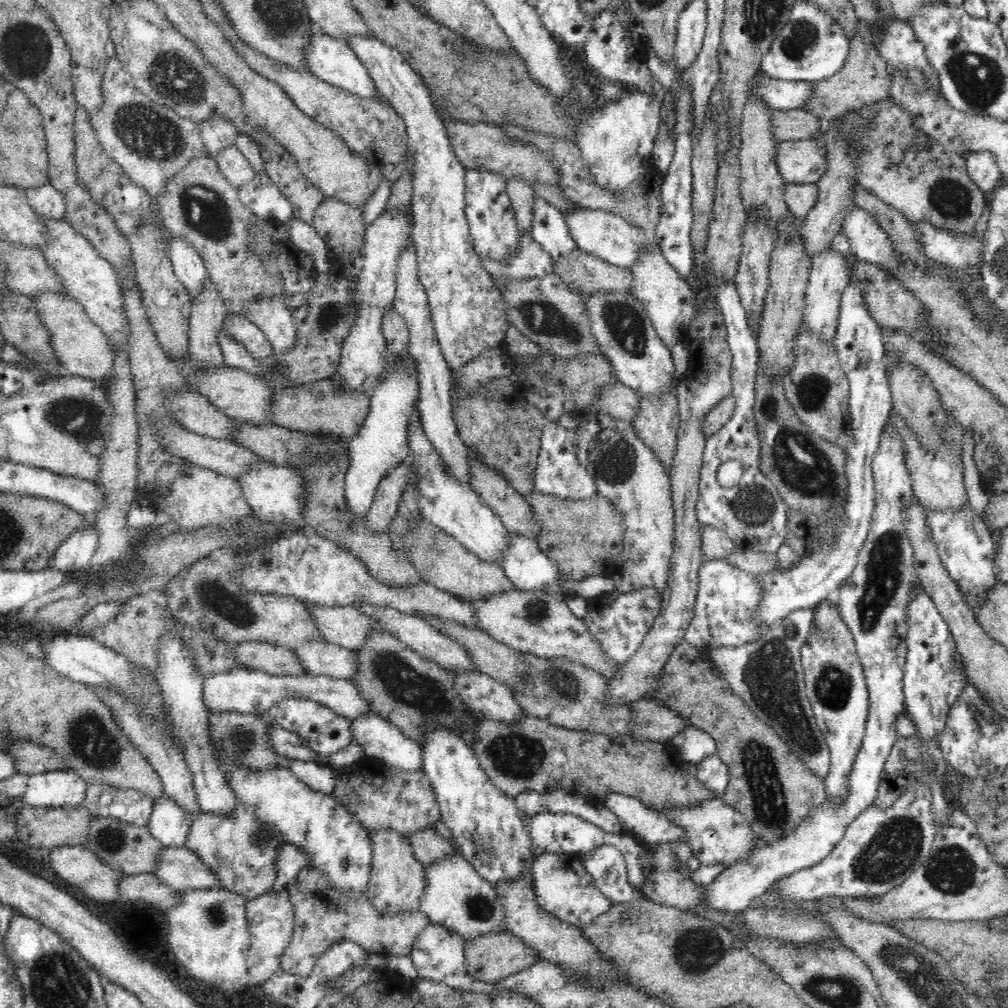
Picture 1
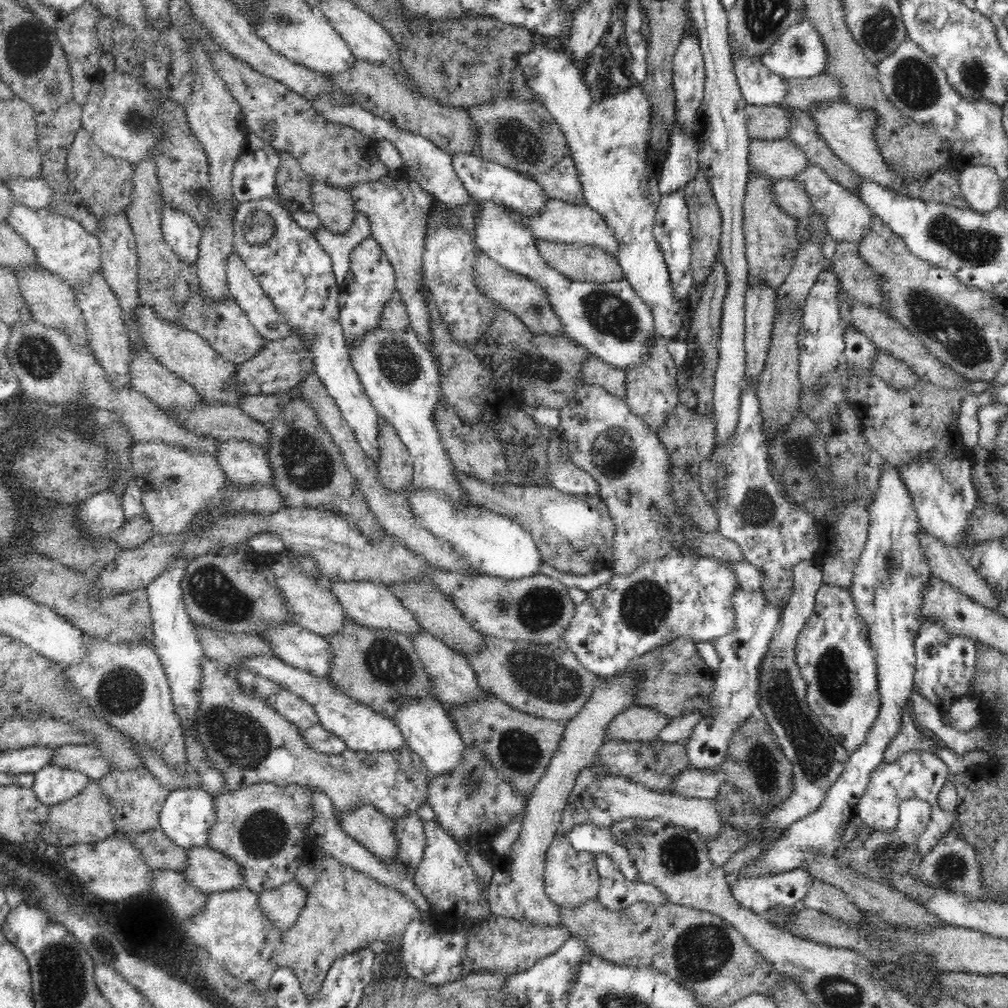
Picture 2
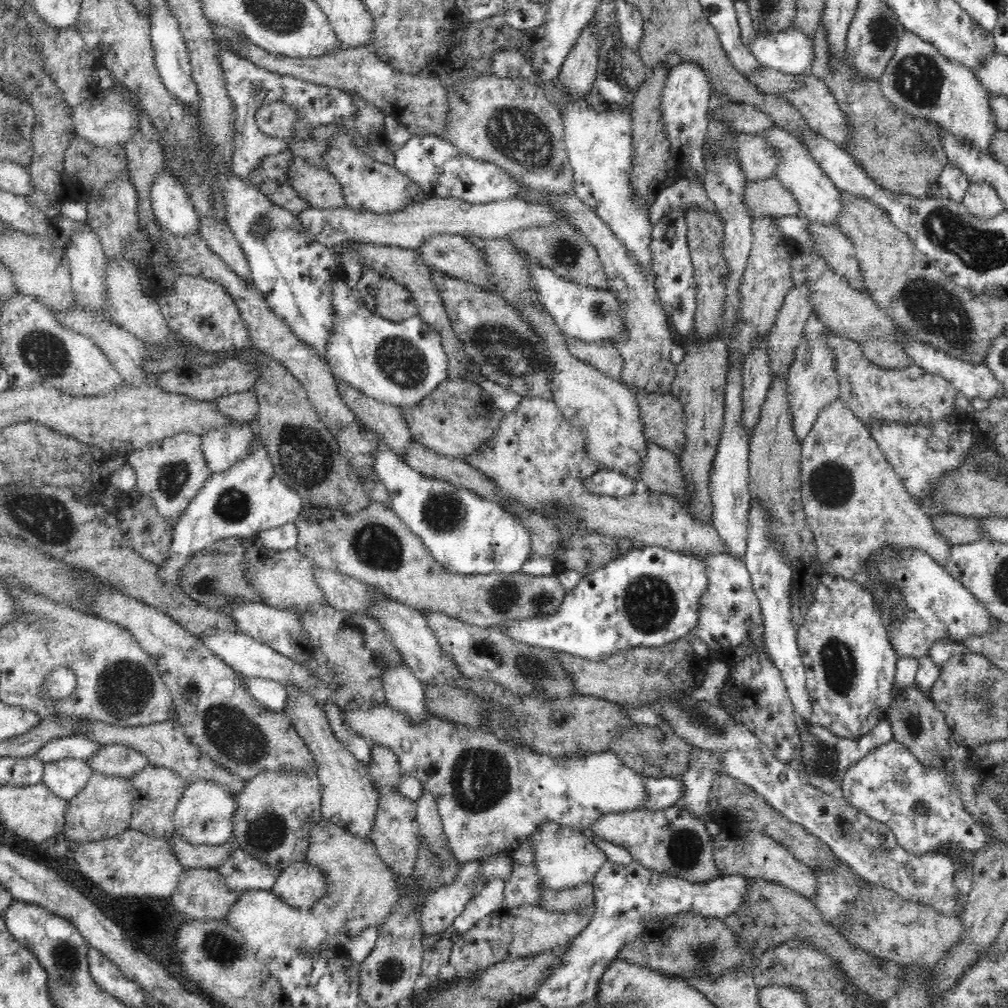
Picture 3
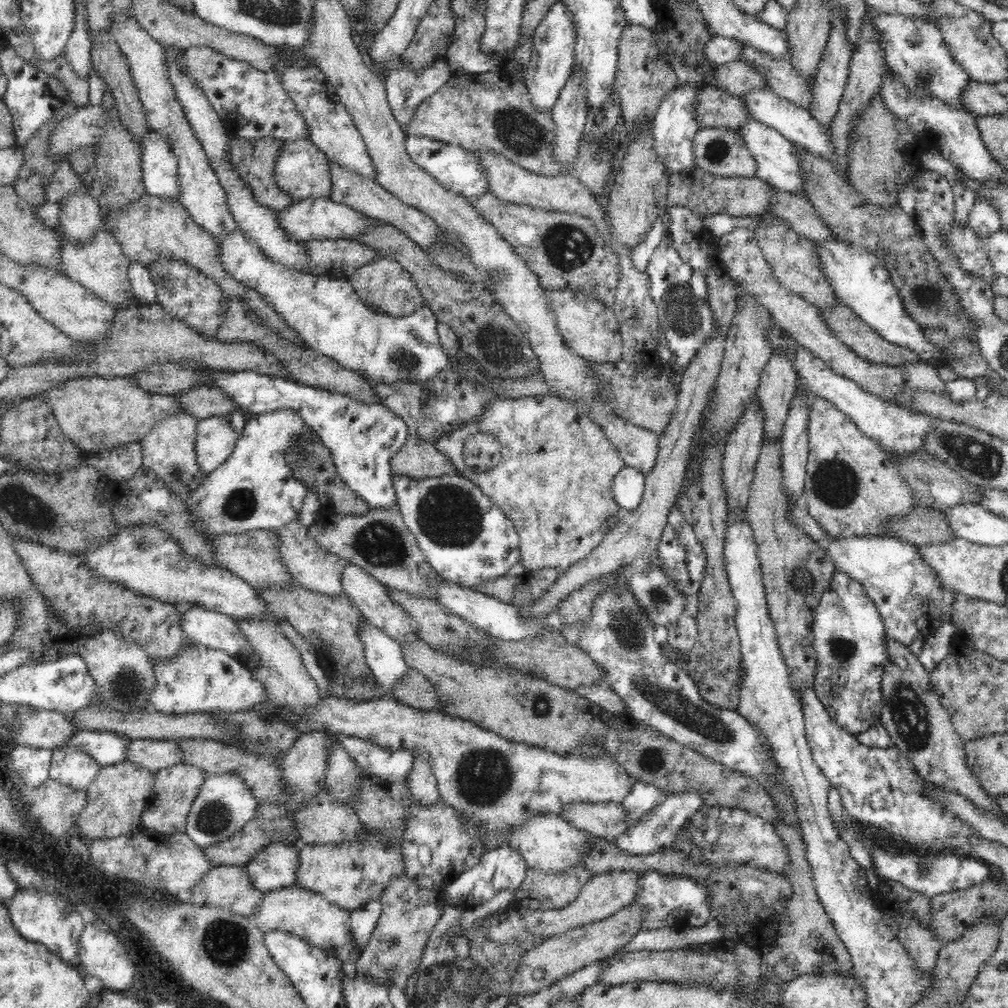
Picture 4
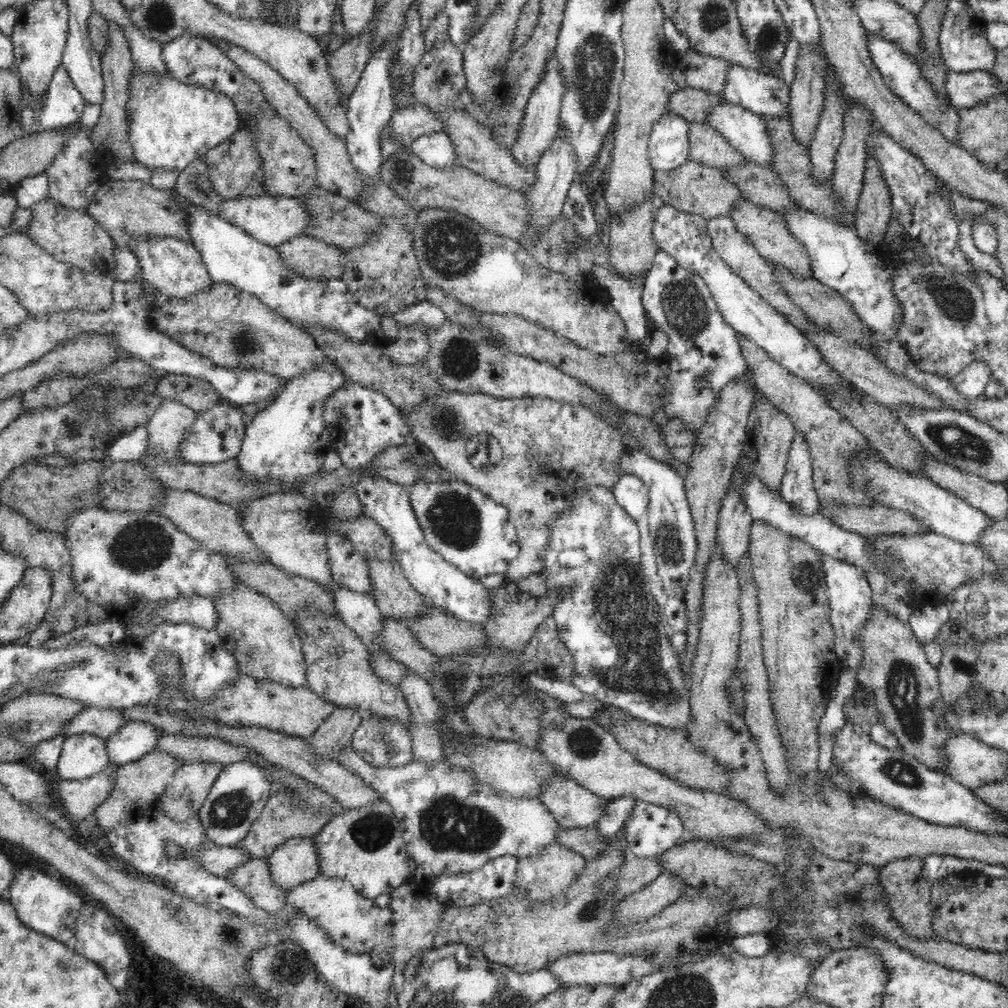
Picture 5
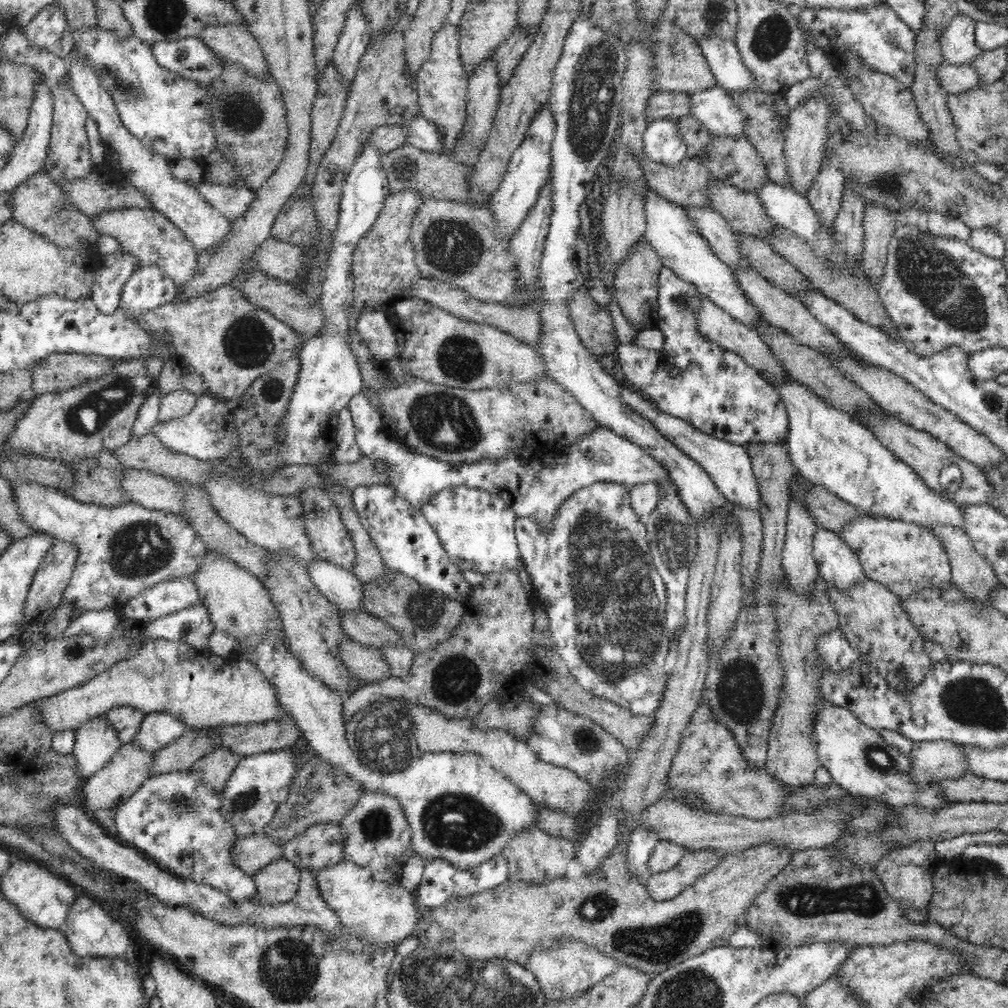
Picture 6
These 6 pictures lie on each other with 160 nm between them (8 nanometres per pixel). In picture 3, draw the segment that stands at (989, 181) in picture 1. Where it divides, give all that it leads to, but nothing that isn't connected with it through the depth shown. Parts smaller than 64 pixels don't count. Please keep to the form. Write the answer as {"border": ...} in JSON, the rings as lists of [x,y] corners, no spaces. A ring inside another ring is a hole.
{"border":[[[986,181],[971,182],[963,196],[963,203],[970,214],[984,219],[996,216],[1005,209],[996,189]]]}

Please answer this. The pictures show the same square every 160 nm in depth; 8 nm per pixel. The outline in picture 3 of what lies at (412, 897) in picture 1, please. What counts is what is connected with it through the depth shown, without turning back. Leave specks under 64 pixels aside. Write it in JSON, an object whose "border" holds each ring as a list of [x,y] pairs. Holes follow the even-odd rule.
{"border":[[[288,684],[288,715],[298,734],[308,745],[317,763],[321,783],[321,818],[344,827],[354,837],[368,839],[375,826],[379,810],[379,794],[366,773],[366,767],[334,736],[324,709],[320,708],[309,692],[301,692],[299,686]]]}

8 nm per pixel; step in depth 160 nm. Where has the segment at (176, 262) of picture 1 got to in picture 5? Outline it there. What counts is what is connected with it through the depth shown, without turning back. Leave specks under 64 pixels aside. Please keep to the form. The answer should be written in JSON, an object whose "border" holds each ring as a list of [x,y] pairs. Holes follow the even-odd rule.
{"border":[[[133,68],[131,79],[130,102],[130,142],[132,143],[135,160],[142,166],[152,170],[184,170],[195,158],[205,154],[218,144],[222,144],[232,134],[241,129],[238,111],[234,102],[223,92],[186,85],[176,79],[166,70],[164,76],[147,76]]]}

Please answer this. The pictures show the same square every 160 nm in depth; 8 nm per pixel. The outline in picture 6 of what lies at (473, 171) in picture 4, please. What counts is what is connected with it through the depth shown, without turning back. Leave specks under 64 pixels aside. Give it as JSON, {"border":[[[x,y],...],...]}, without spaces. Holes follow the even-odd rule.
{"border":[[[418,114],[416,118],[408,120],[404,127],[406,127],[406,140],[410,145],[426,152],[440,153],[440,150],[444,150],[442,133],[437,125],[426,117]]]}

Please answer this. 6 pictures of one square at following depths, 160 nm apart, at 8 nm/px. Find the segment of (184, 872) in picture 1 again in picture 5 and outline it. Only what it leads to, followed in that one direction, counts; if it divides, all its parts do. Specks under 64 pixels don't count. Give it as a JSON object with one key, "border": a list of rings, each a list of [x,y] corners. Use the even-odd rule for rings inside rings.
{"border":[[[314,838],[286,840],[266,858],[276,886],[290,889],[319,875],[319,856]]]}

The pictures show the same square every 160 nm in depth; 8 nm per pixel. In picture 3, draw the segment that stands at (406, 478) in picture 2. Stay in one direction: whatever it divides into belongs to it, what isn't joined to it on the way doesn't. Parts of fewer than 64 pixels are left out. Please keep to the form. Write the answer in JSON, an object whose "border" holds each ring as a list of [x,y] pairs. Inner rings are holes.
{"border":[[[336,381],[336,387],[338,387],[338,395],[350,410],[353,410],[355,421],[383,437],[383,442],[404,461],[408,446],[413,440],[400,409],[366,396],[346,381]]]}

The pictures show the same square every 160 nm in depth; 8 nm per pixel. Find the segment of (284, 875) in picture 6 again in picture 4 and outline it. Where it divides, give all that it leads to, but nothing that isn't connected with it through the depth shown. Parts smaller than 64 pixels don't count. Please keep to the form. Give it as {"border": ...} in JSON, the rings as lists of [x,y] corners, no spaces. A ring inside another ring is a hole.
{"border":[[[218,865],[190,889],[190,894],[195,906],[218,906],[250,917],[258,912],[264,892],[253,885],[243,865]]]}

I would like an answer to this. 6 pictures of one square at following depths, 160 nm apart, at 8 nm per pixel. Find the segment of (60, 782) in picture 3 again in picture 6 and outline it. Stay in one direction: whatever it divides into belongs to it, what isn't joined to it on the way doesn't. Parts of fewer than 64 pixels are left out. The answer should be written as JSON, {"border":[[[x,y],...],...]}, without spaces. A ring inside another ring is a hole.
{"border":[[[105,715],[88,720],[75,730],[73,751],[78,776],[88,779],[104,766],[122,746],[117,732],[109,725]]]}

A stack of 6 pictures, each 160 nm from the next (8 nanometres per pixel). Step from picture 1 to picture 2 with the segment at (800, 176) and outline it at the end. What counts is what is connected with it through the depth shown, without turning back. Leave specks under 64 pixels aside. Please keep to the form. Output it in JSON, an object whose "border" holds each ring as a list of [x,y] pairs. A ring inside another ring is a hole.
{"border":[[[790,139],[751,140],[749,166],[774,180],[794,180],[812,162]]]}

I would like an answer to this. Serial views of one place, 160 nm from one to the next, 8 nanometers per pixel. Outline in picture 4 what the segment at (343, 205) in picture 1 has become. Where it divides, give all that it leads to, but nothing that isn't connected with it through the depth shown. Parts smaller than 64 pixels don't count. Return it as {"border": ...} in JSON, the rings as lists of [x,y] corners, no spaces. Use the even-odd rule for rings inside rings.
{"border":[[[308,136],[302,140],[282,141],[282,150],[278,154],[274,168],[274,181],[280,189],[292,196],[294,201],[302,201],[307,198],[328,198],[332,190],[330,176],[330,164],[325,154],[316,148]]]}

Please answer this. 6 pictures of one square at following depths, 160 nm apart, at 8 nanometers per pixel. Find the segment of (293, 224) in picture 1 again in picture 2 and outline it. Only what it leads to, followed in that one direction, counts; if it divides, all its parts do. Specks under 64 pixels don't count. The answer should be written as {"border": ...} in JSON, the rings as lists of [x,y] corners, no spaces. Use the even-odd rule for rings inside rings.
{"border":[[[357,212],[352,228],[344,234],[334,234],[322,226],[312,233],[319,240],[320,246],[330,255],[336,283],[341,286],[350,270],[350,251],[362,239],[372,235],[370,221],[366,219],[366,215]]]}

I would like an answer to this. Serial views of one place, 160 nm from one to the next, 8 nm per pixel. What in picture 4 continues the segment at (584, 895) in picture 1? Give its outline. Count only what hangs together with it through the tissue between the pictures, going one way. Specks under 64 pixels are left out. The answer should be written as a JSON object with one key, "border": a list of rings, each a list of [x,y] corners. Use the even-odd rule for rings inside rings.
{"border":[[[536,814],[520,827],[509,829],[509,840],[503,845],[516,849],[524,858],[527,868],[545,872],[566,872],[572,866],[582,865],[582,858],[592,852],[593,838],[586,832],[571,826],[562,816],[556,814]]]}

